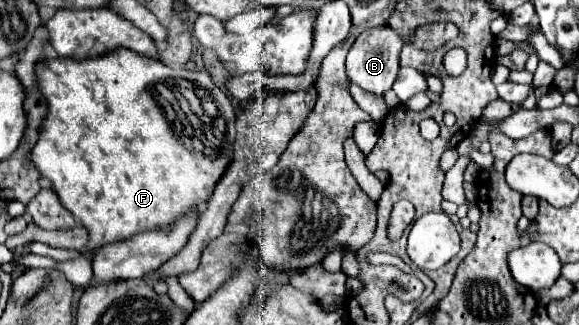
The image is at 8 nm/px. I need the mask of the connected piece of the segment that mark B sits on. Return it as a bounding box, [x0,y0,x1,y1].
[347,23,405,95]

